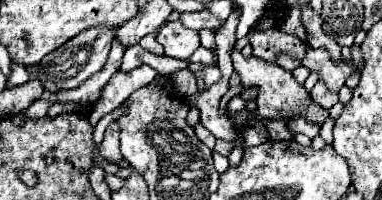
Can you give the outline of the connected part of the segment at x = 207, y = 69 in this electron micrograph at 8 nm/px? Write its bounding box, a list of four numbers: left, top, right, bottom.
[189,63,221,89]

